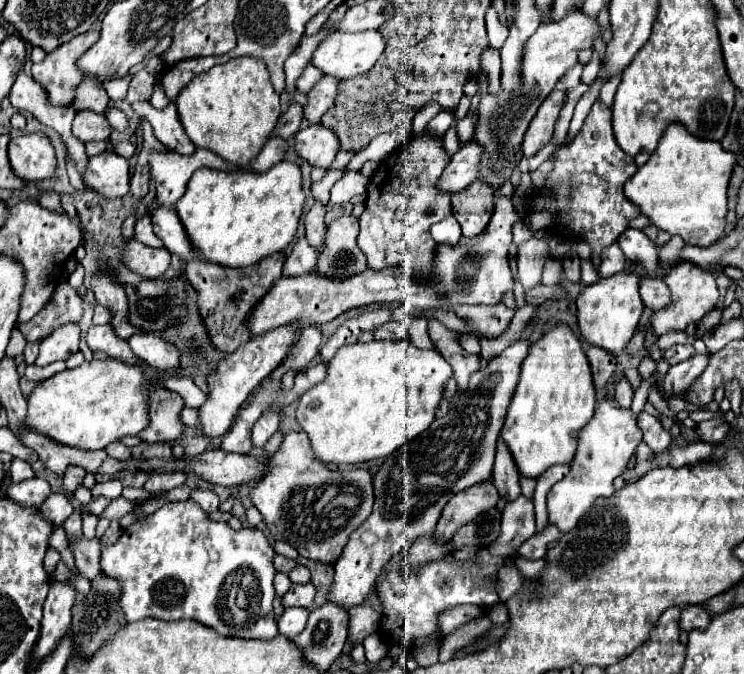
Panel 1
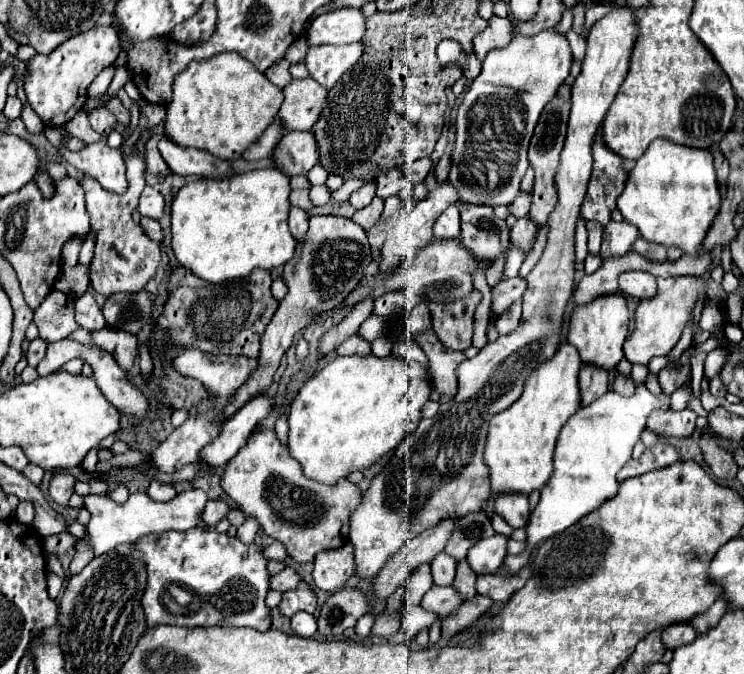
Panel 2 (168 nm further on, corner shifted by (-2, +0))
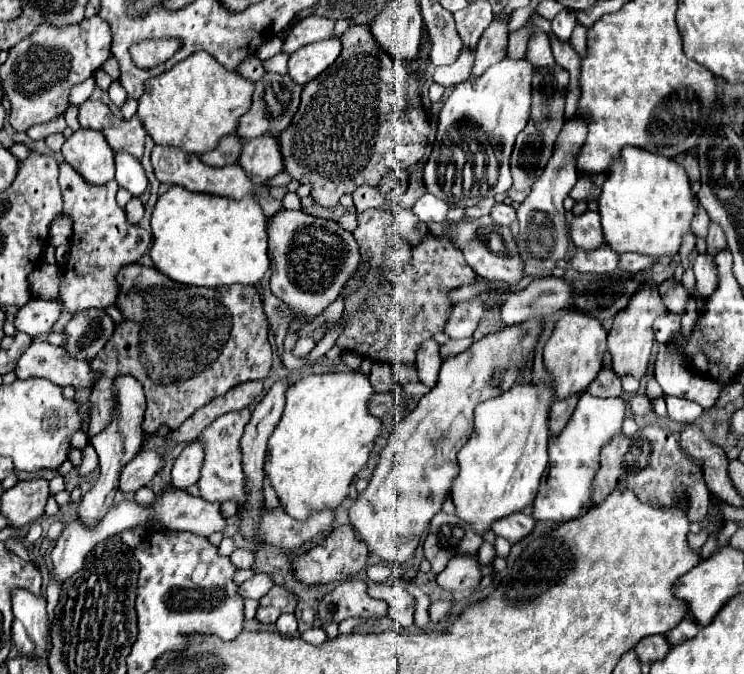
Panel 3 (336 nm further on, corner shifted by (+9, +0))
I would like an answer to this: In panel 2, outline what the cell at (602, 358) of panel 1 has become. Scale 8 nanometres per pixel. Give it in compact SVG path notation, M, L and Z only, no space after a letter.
M596 366L580 368L580 404L588 406L608 392L608 372Z

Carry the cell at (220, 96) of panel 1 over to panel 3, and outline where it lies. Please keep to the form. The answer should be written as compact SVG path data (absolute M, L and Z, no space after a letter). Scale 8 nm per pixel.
M195 52L189 58L177 62L171 70L145 82L145 94L139 100L137 114L155 144L175 146L187 154L201 156L201 154L213 150L221 138L225 138L237 130L241 116L245 112L249 112L249 108L251 108L253 92L255 92L255 84L251 80L243 78L237 72L229 72L223 64L213 60L213 56L209 56L207 52Z

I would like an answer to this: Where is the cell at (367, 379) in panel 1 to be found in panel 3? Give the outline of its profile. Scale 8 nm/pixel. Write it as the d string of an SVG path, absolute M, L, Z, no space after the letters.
M353 370L311 374L287 390L283 418L267 442L265 472L293 518L301 520L313 510L337 508L347 496L349 484L365 468L375 438L383 430L381 418L369 412L373 394L369 376Z

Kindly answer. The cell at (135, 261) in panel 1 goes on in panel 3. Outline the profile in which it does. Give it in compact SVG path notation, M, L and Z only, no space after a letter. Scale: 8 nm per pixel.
M63 162L59 170L59 186L63 192L65 214L69 214L73 220L71 258L63 266L65 276L59 300L65 304L67 312L113 306L121 292L117 284L119 270L123 266L139 262L139 258L149 250L151 234L127 222L125 210L119 208L115 202L115 194L119 190L117 182L109 182L107 186L93 186L85 182L67 162Z

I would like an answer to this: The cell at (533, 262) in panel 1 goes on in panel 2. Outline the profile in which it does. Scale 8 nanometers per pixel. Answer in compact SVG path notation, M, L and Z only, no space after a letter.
M528 216L518 218L512 226L512 244L520 246L522 252L528 254L532 250L532 244L534 244L534 234L536 234L536 228L534 228L532 220Z

